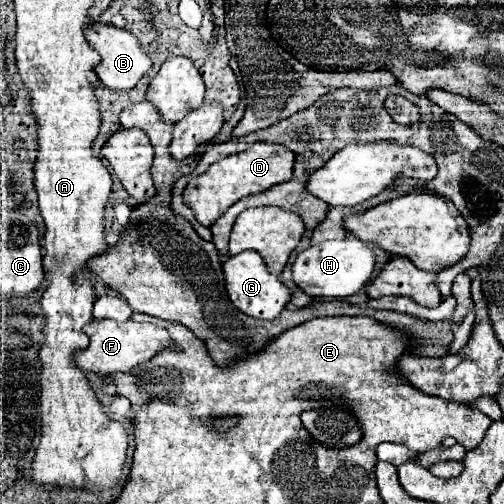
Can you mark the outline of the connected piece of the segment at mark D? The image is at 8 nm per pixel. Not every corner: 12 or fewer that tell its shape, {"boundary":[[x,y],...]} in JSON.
{"boundary":[[251,144],[191,178],[183,202],[213,226],[243,196],[291,180],[295,154]]}

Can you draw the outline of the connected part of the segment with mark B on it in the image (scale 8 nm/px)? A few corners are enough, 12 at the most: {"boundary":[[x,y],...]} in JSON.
{"boundary":[[89,20],[107,88],[131,90],[151,70],[131,32]]}

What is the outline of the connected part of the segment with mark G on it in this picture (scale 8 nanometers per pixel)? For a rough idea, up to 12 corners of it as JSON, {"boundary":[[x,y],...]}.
{"boundary":[[257,252],[223,264],[229,300],[273,320],[291,298]]}

